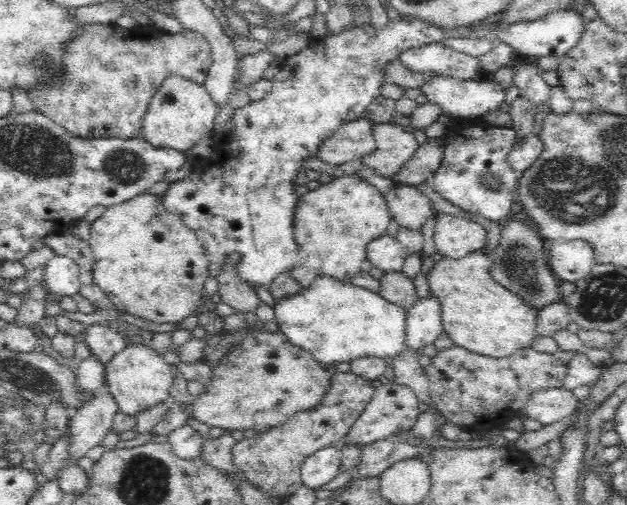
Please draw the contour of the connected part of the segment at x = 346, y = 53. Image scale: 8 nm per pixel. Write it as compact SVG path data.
M400 16L401 20L394 20L383 27L380 30L374 29L370 23L367 28L360 28L356 25L352 25L350 29L344 29L340 33L333 34L331 37L326 37L324 41L316 40L314 42L310 41L308 45L300 52L287 57L285 59L279 60L280 68L278 73L272 79L272 91L266 94L262 100L251 101L248 105L241 108L236 108L235 112L232 113L233 126L231 134L227 137L227 140L222 138L222 141L216 141L222 149L222 157L216 155L208 155L204 157L206 162L210 163L212 167L220 167L220 170L224 169L224 173L214 173L214 169L198 169L196 173L190 172L188 177L180 181L176 181L170 184L168 191L164 194L163 201L164 206L168 210L172 210L178 218L184 221L186 228L194 230L196 238L198 238L198 244L204 248L204 253L206 253L206 259L208 260L208 269L210 277L217 277L218 273L222 271L224 267L224 257L230 253L238 255L239 259L237 261L236 271L238 277L244 281L248 281L252 287L265 287L269 289L270 283L276 280L280 273L284 271L290 272L292 267L298 263L298 243L294 238L294 215L299 203L299 197L296 195L297 186L295 184L296 178L300 175L299 172L305 171L307 167L308 157L315 157L322 145L322 141L326 141L334 132L345 123L356 121L365 115L368 106L376 99L376 97L381 95L381 87L386 83L384 81L384 74L382 74L381 68L384 67L389 61L393 59L399 59L401 53L404 53L410 48L421 48L422 46L438 42L442 43L447 39L444 30L452 30L452 28L445 29L444 27L438 27L429 21L422 21L414 16Z

